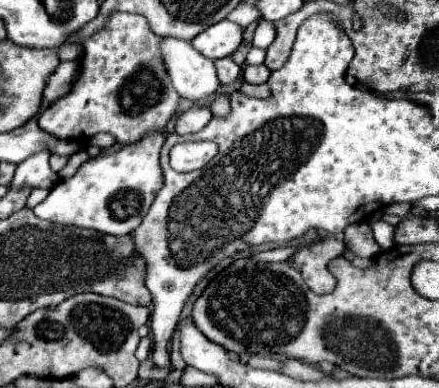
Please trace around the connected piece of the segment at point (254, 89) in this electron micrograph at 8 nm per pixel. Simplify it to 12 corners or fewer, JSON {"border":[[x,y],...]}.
{"border":[[244,82],[240,92],[246,96],[268,98],[268,84],[254,85]]}

